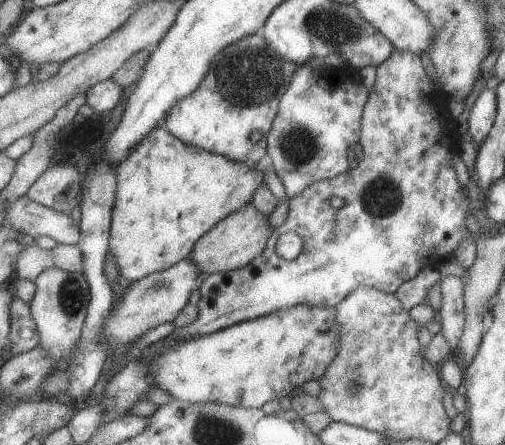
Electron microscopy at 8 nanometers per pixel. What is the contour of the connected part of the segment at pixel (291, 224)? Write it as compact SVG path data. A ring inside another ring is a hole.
M395 48L394 54L386 60L384 64L381 64L378 67L377 83L374 90L370 93L367 105L365 106L362 121L363 131L360 142L364 153L358 166L350 169L348 172L335 176L333 179L318 181L312 186L309 186L302 194L299 194L289 200L290 211L288 212L286 221L273 230L265 251L262 252L260 256L257 256L257 258L253 260L252 264L249 264L241 269L228 271L227 273L214 273L213 275L208 275L204 278L203 283L200 288L198 288L201 297L199 303L196 305L199 308L196 320L192 324L185 327L178 328L176 326L172 333L170 333L167 337L164 337L163 339L147 346L139 354L137 359L130 361L128 366L125 366L118 374L116 374L116 376L114 376L114 378L110 380L109 383L107 383L99 403L100 408L102 408L101 426L107 425L109 422L125 417L126 415L130 415L129 413L139 402L147 399L147 396L153 391L153 388L156 388L156 386L154 386L155 380L151 375L153 357L158 357L169 347L176 347L183 341L191 341L198 339L199 337L203 337L204 335L211 335L212 333L231 327L236 323L257 319L261 316L266 316L271 312L276 312L278 309L286 307L293 307L296 305L312 305L322 308L337 307L338 304L340 304L346 296L350 294L350 292L355 291L360 286L376 287L382 289L384 292L396 295L402 284L404 284L407 280L413 279L417 270L421 270L426 267L427 258L428 262L430 262L430 260L434 260L434 258L436 258L436 260L442 260L442 258L446 258L446 256L453 254L453 252L461 246L461 242L463 240L474 240L472 238L472 234L468 232L466 224L464 224L466 214L468 214L468 198L462 194L460 184L458 184L458 180L456 180L456 172L454 172L454 168L452 168L452 158L454 158L454 148L452 148L452 146L456 146L456 144L452 142L452 134L454 134L454 132L446 132L446 130L450 128L450 124L448 124L448 122L452 122L452 116L449 114L449 109L446 107L445 98L446 93L438 91L425 73L424 67L422 67L422 59L413 53ZM334 196L338 196L345 200L345 204L342 208L336 209L332 206L332 204L330 204L330 200L332 200ZM286 232L296 233L304 239L302 254L294 260L286 260L285 258L282 258L278 252L276 252L278 238L280 238L282 234L286 234Z

